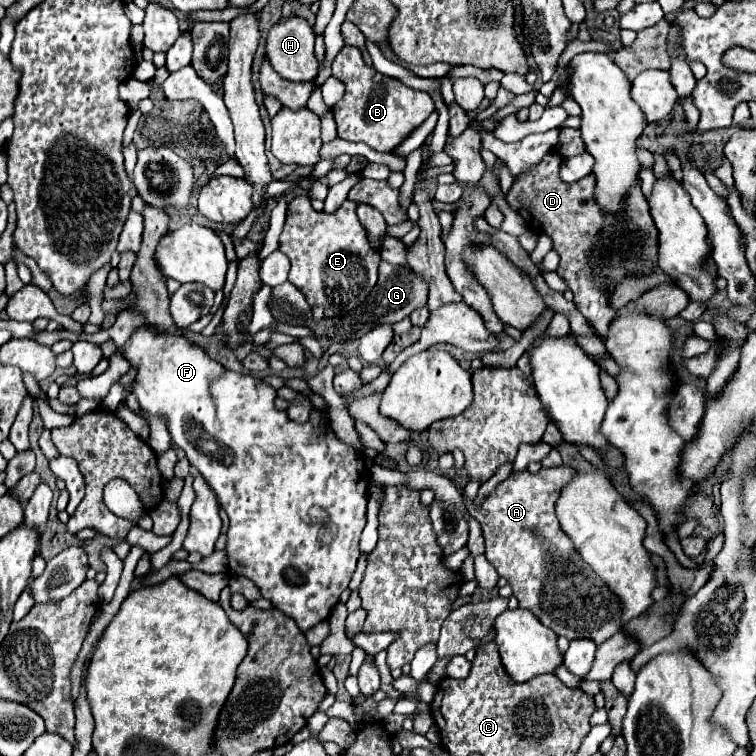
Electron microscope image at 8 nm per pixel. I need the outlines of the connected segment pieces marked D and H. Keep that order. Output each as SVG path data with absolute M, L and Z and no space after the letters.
M548 153L538 169L532 173L524 173L520 181L516 181L506 197L510 209L524 217L528 229L536 229L552 239L552 249L562 257L556 273L566 281L568 289L574 293L576 309L586 317L594 333L604 341L604 333L616 311L608 305L608 289L612 289L612 281L620 281L628 277L622 261L628 257L648 259L652 263L658 261L658 229L652 221L648 201L644 199L640 185L632 187L628 197L628 221L616 225L614 217L602 215L594 201L594 185L596 179L586 175L576 183L564 183L558 175L562 157L558 153Z
M290 17L270 29L266 57L288 81L312 81L318 75L314 33L302 17Z

